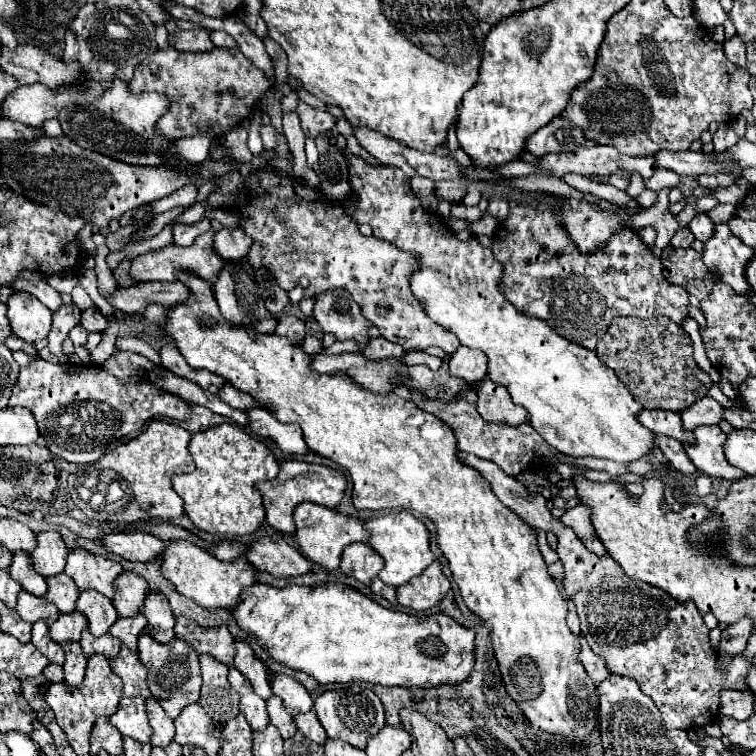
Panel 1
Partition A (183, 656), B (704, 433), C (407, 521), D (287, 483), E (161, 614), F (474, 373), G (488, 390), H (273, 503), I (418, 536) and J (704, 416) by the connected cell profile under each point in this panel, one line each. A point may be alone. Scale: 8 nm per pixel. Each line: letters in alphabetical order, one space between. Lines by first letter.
A
B
C I
D H
E
F
G
J

